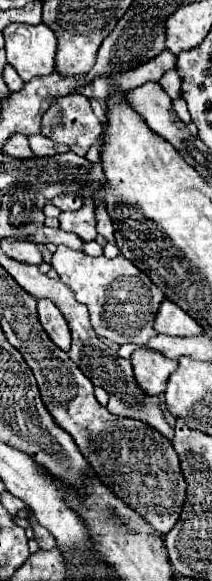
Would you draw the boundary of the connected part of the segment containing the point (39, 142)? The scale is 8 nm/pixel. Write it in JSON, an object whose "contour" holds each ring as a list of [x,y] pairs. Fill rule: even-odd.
{"contour":[[[30,135],[30,137],[28,137],[28,141],[30,141],[32,151],[34,151],[38,157],[68,151],[68,147],[66,147],[66,145],[58,145],[58,143],[54,143],[52,139],[48,139],[48,137],[44,137],[44,135]]]}

